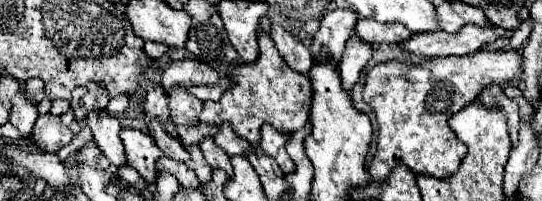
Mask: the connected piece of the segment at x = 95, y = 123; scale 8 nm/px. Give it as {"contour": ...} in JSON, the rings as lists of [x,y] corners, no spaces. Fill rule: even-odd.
{"contour":[[[91,111],[85,115],[87,125],[93,131],[95,143],[99,145],[99,149],[103,151],[103,155],[111,161],[113,167],[121,167],[125,165],[125,153],[123,153],[123,145],[119,139],[121,133],[121,123],[117,121],[115,115],[107,113],[107,111]]]}

